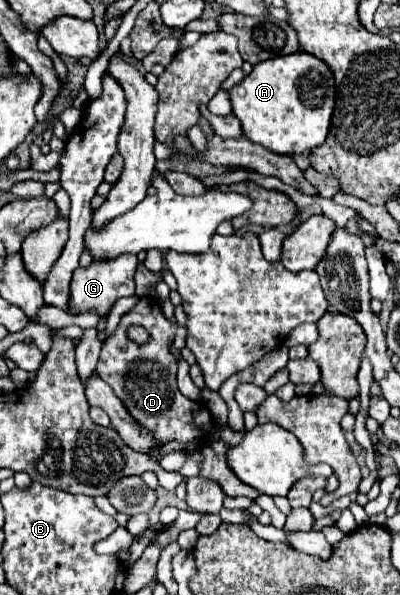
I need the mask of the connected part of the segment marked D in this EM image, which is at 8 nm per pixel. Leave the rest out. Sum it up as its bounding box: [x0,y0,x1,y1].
[96,302,214,444]

